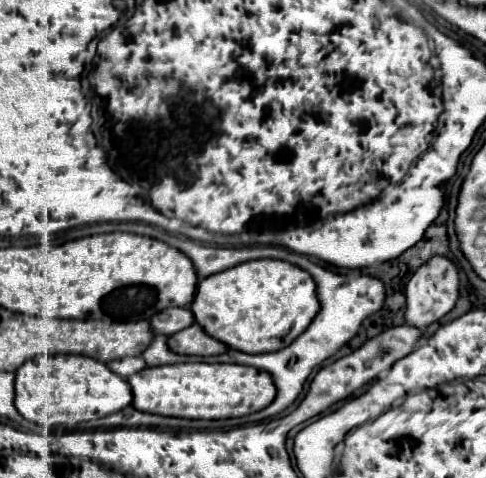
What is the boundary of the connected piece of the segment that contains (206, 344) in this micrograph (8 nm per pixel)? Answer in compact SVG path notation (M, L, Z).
M197 323L191 327L175 333L169 337L169 347L175 353L187 353L187 355L221 355L227 351L227 345L219 343L217 339L211 339L203 329L199 329Z

